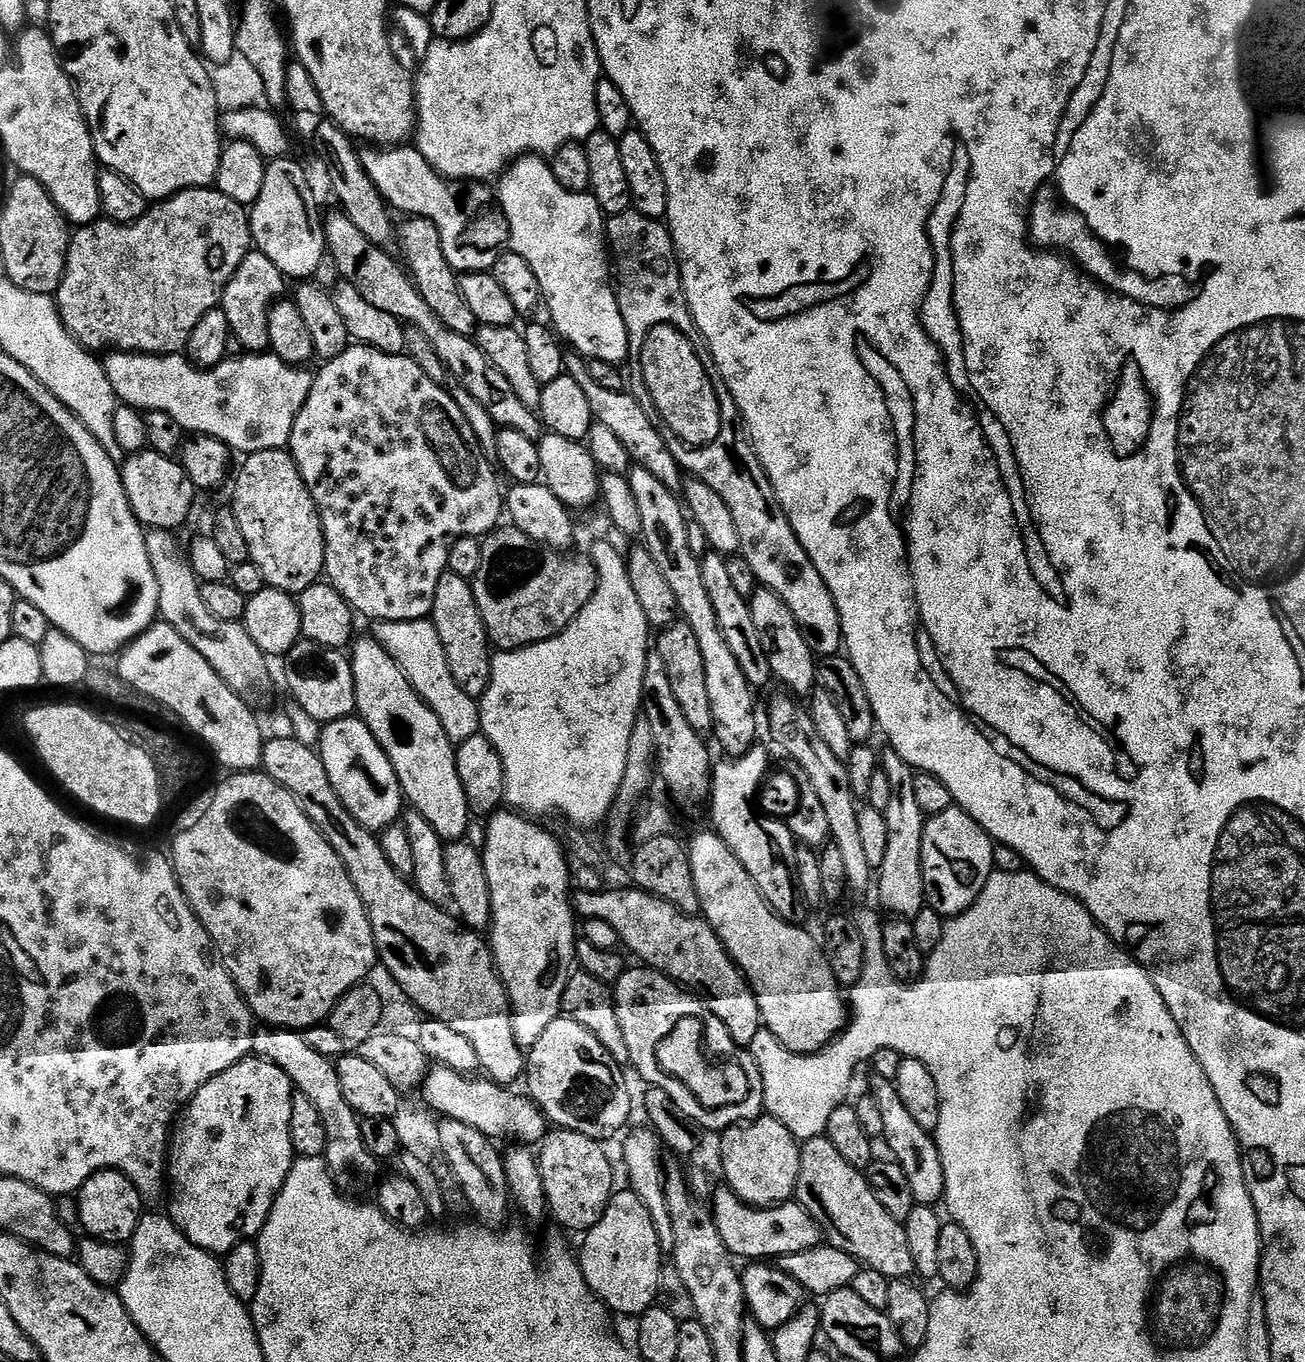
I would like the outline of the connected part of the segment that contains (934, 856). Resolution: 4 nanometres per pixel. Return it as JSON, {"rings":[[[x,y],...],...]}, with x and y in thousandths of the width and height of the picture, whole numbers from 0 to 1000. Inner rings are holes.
{"rings":[[[734,593],[710,600],[706,612],[706,645],[708,646],[708,663],[723,674],[732,674],[751,659],[751,654],[761,642],[762,617],[743,598]]]}

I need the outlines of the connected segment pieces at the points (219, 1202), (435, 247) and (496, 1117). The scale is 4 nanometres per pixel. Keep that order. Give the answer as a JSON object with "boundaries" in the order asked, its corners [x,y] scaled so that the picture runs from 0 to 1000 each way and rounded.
{"boundaries":[[[[191,777],[184,778],[179,783],[176,783],[176,786],[173,786],[170,789],[161,791],[161,794],[156,796],[155,798],[148,803],[147,807],[144,808],[143,811],[143,817],[144,816],[144,819],[139,819],[136,825],[134,826],[133,830],[131,832],[129,841],[129,850],[127,852],[127,863],[130,867],[130,875],[132,872],[132,882],[130,883],[127,890],[135,899],[135,902],[137,903],[146,913],[152,915],[156,919],[174,921],[179,915],[198,908],[199,904],[202,903],[202,899],[205,896],[205,892],[210,885],[211,878],[217,874],[219,865],[224,858],[225,844],[224,836],[222,836],[222,818],[224,817],[225,802],[222,801],[220,790],[217,789],[211,789],[212,791],[205,790],[205,787],[207,788],[207,784],[205,780],[200,780],[196,777]]],[[[315,159],[309,163],[307,167],[301,168],[301,174],[303,178],[305,178],[307,192],[321,217],[345,243],[361,246],[366,239],[365,234],[353,220],[350,202],[337,184],[335,167],[326,159]]],[[[333,782],[329,785],[322,799],[322,804],[323,803],[326,808],[324,810],[332,817],[341,822],[355,824],[376,837],[382,837],[382,836],[389,833],[395,825],[402,831],[414,821],[409,811],[398,808],[395,805],[392,805],[390,800],[372,791],[362,792],[365,791],[356,790],[343,783]]]]}

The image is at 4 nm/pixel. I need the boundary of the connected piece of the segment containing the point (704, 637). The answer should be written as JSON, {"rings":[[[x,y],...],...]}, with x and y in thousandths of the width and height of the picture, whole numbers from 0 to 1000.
{"rings":[[[487,342],[480,347],[480,350],[483,360],[485,360],[488,380],[491,381],[490,393],[493,394],[493,396],[492,396],[493,402],[497,403],[502,415],[504,416],[504,419],[510,425],[512,434],[515,435],[518,440],[520,452],[523,453],[523,457],[527,458],[529,463],[531,463],[535,471],[535,477],[538,480],[538,486],[540,488],[541,511],[543,512],[544,524],[546,525],[545,540],[549,540],[549,545],[558,551],[556,553],[559,556],[567,555],[568,553],[573,551],[580,546],[579,520],[576,518],[576,510],[575,508],[576,505],[563,486],[562,482],[559,480],[559,476],[556,474],[556,468],[553,468],[553,463],[550,463],[550,455],[547,454],[547,445],[544,445],[544,439],[541,436],[541,432],[538,427],[536,411],[535,408],[530,406],[530,402],[527,400],[527,388],[529,388],[529,385],[526,381],[525,374],[523,372],[519,363],[514,359],[510,358],[507,354],[504,354],[504,351],[501,351],[501,348],[498,348],[498,345]]]}

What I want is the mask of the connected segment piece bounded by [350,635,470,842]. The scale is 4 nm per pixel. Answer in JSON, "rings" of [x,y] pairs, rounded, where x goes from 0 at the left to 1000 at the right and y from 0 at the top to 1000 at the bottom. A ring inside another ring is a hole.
{"rings":[[[284,466],[274,470],[269,474],[268,485],[275,528],[280,529],[299,557],[315,594],[326,601],[339,617],[355,616],[360,597],[350,568],[349,548],[339,536],[339,530],[325,518],[293,474]],[[334,549],[337,549],[337,552],[334,552]]]}

